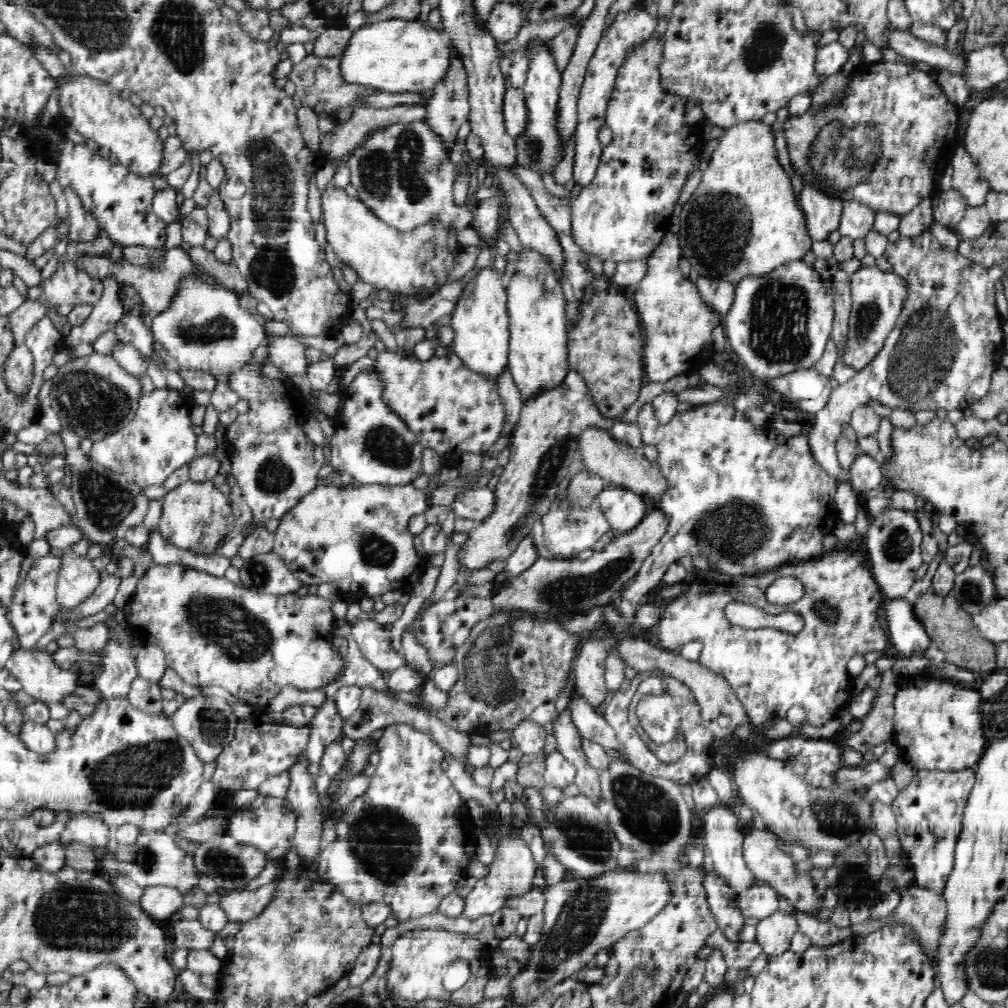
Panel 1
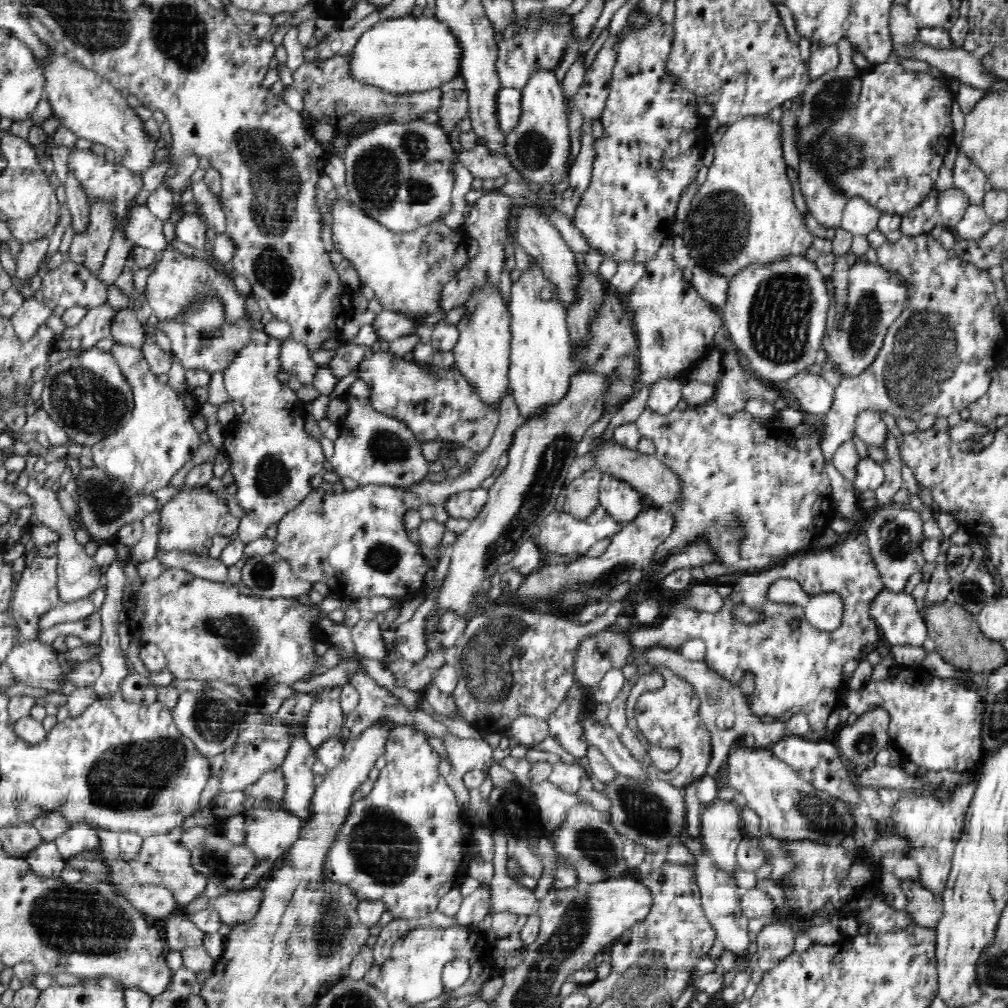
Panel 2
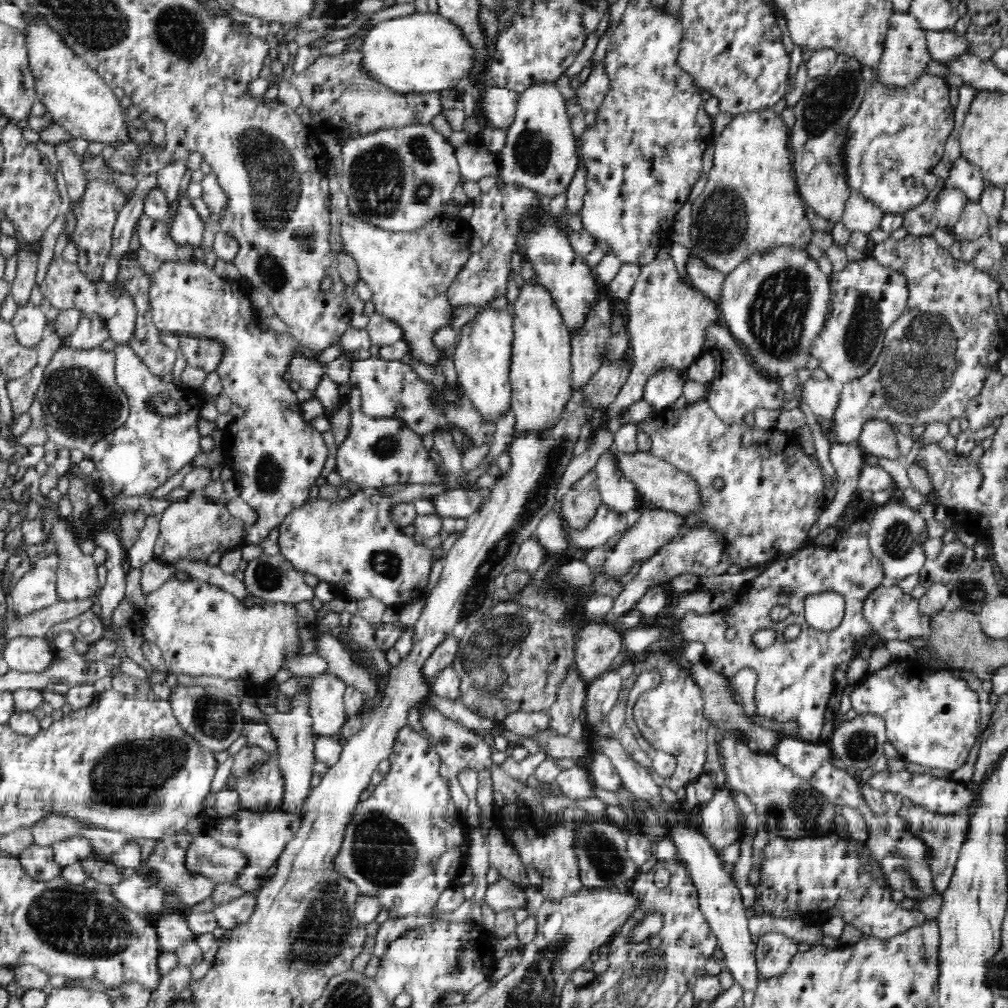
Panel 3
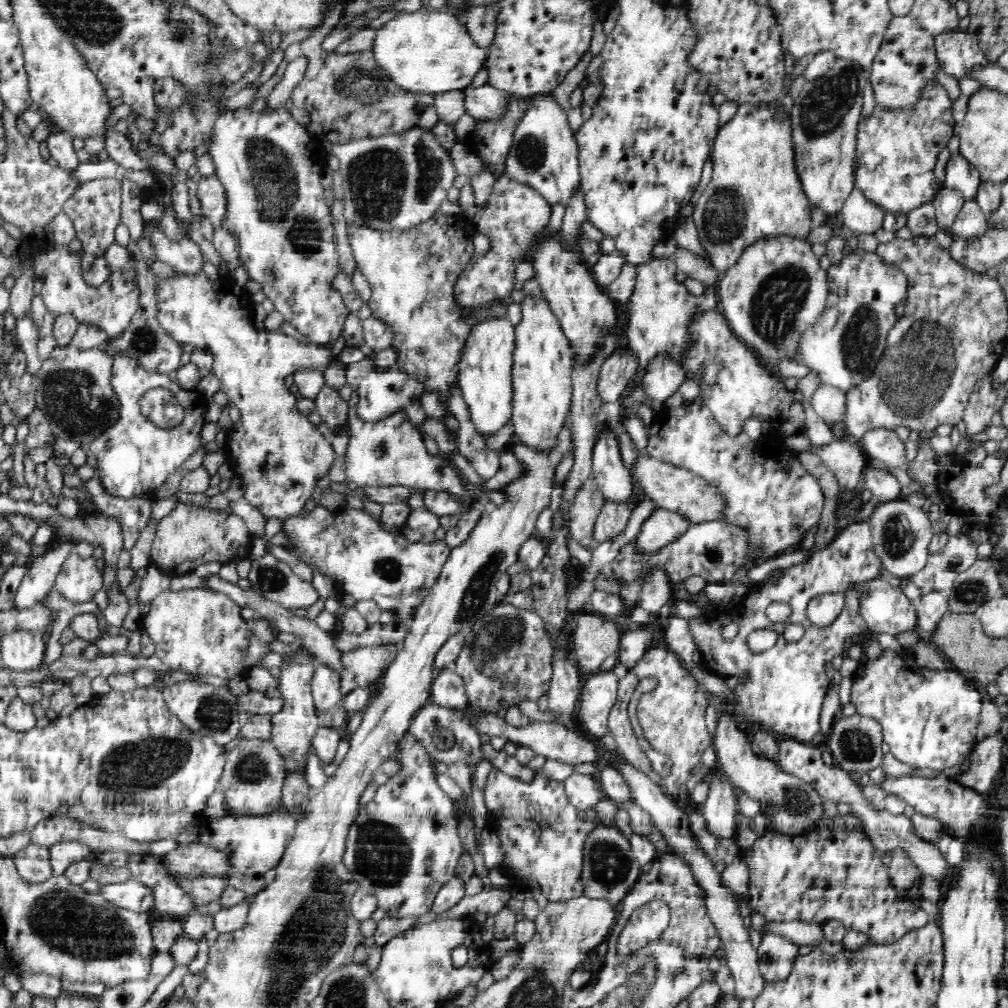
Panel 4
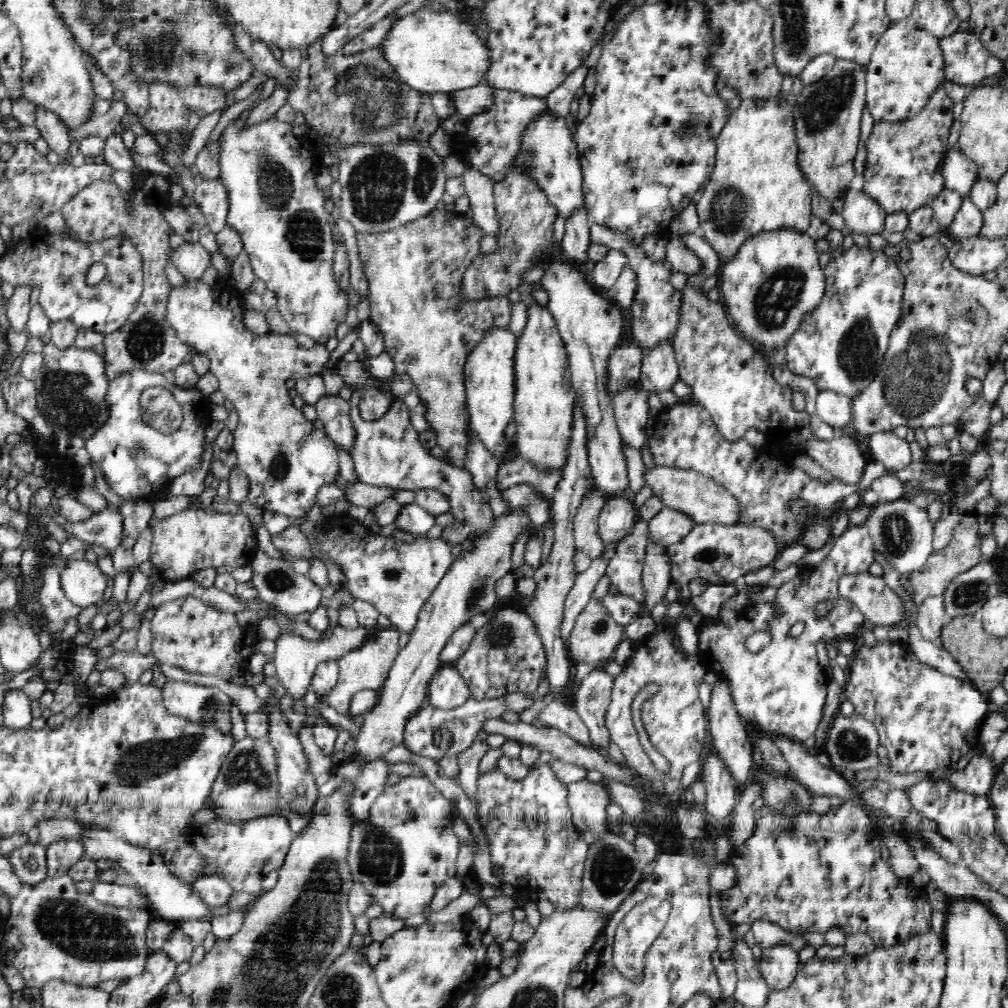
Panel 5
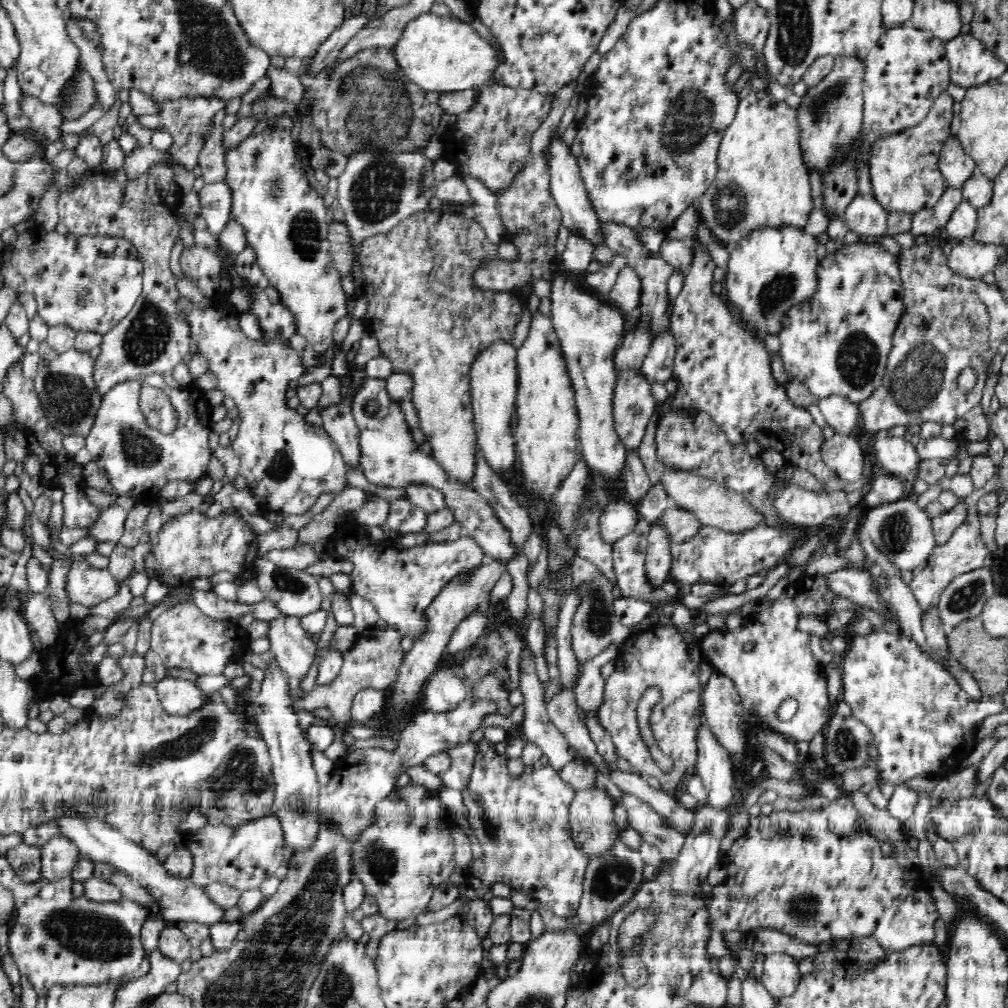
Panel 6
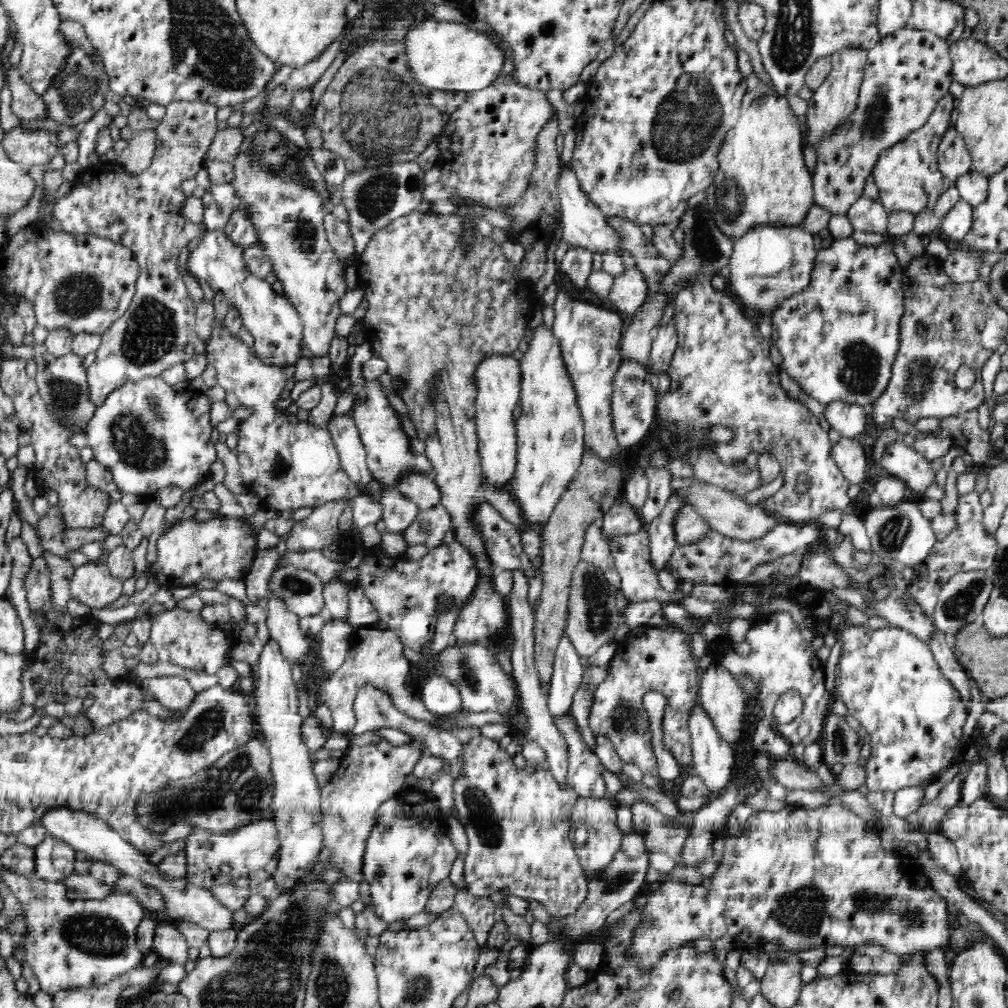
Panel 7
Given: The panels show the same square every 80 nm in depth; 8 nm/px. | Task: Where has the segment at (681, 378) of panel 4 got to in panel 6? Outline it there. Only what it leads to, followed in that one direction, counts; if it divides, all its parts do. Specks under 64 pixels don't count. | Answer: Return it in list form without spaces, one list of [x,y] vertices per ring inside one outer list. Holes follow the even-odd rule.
[[[662,331],[653,338],[650,350],[640,368],[648,382],[663,382],[673,378],[675,340],[671,331]]]

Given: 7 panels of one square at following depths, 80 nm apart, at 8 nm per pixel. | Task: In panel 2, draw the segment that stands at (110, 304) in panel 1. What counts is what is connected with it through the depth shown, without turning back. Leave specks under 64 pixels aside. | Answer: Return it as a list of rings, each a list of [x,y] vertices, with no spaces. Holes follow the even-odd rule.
[[[121,230],[114,232],[98,276],[101,282],[106,283],[106,286],[114,284],[118,279],[132,248],[133,244],[126,240],[126,237],[121,234]],[[106,302],[89,309],[84,318],[72,328],[61,328],[56,336],[56,349],[88,350],[96,347],[102,338],[110,338],[111,324],[116,310]]]

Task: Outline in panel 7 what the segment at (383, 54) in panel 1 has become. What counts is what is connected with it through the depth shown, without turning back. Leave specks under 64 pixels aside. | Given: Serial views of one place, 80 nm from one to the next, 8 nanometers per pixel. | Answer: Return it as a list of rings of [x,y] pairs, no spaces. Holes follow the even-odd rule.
[[[424,20],[410,28],[403,47],[412,80],[418,81],[426,90],[453,93],[482,90],[496,82],[505,62],[505,52],[489,36],[466,23]]]

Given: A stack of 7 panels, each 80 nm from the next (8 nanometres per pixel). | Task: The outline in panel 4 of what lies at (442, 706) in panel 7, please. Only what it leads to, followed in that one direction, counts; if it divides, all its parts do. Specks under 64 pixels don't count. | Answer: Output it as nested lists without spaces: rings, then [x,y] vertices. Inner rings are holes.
[[[453,667],[436,673],[431,686],[432,703],[449,709],[468,706],[463,678],[458,676]]]

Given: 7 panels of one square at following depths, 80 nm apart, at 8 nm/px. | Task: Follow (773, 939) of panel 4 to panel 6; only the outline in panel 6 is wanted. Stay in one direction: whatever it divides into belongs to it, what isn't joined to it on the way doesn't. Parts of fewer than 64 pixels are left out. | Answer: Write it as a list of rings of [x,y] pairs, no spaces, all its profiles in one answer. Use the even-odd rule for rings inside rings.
[[[786,954],[765,956],[761,982],[775,1000],[790,996],[799,986],[801,974],[798,963],[794,957]]]

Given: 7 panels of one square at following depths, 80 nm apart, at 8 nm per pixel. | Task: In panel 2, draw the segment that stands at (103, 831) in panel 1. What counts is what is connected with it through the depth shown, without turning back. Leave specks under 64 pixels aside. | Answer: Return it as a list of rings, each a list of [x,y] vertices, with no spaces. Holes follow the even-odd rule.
[[[74,822],[70,823],[62,834],[58,834],[55,843],[65,862],[70,860],[72,856],[76,856],[78,852],[92,851],[100,846],[98,830],[92,823]]]

